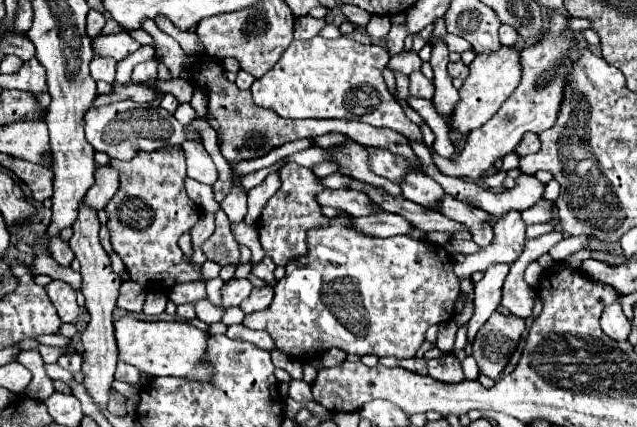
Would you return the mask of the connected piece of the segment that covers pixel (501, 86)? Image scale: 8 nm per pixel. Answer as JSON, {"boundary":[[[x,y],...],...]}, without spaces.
{"boundary":[[[500,47],[494,53],[482,53],[476,55],[476,59],[470,63],[470,75],[464,81],[464,87],[460,89],[462,101],[458,101],[452,117],[452,129],[458,135],[468,135],[472,129],[478,129],[478,125],[484,125],[506,101],[506,97],[516,89],[518,81],[522,77],[522,65],[520,65],[520,51],[516,47]]]}

